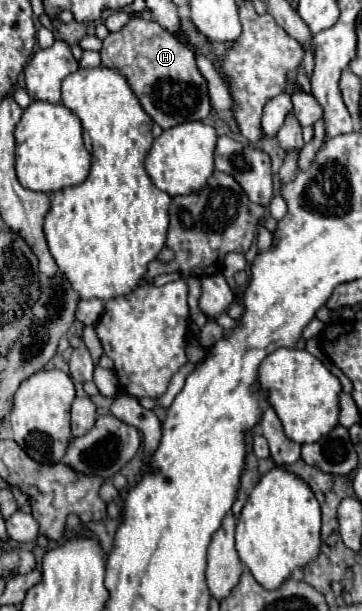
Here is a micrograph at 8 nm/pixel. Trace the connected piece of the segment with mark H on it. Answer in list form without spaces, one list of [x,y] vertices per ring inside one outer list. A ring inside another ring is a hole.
[[[133,17],[121,31],[109,33],[103,39],[101,65],[119,71],[127,79],[143,111],[161,129],[171,129],[185,121],[203,121],[211,113],[207,83],[197,71],[193,51],[151,19]]]

